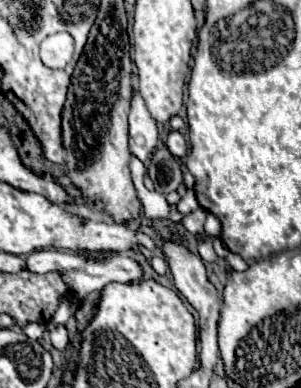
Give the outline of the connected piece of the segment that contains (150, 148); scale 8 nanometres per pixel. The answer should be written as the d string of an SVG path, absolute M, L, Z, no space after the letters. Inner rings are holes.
M136 92L132 98L132 110L130 110L130 152L146 162L158 144L158 128L156 120L150 116L142 96Z

